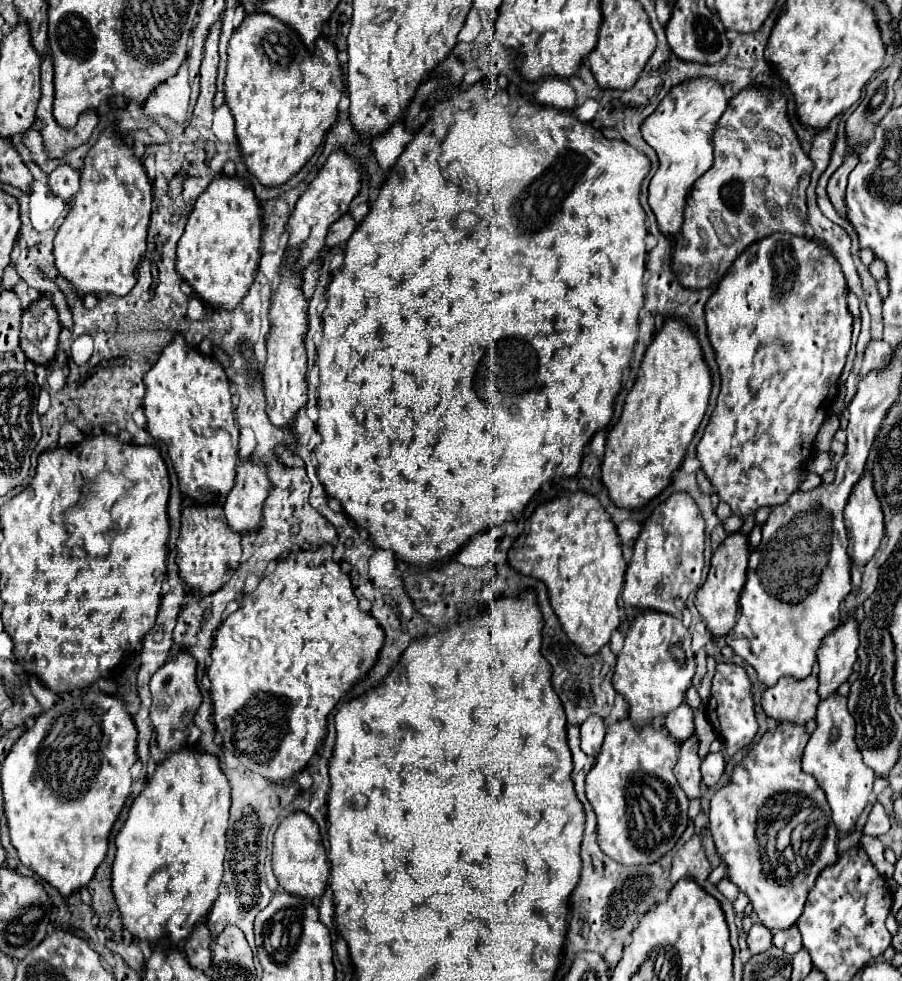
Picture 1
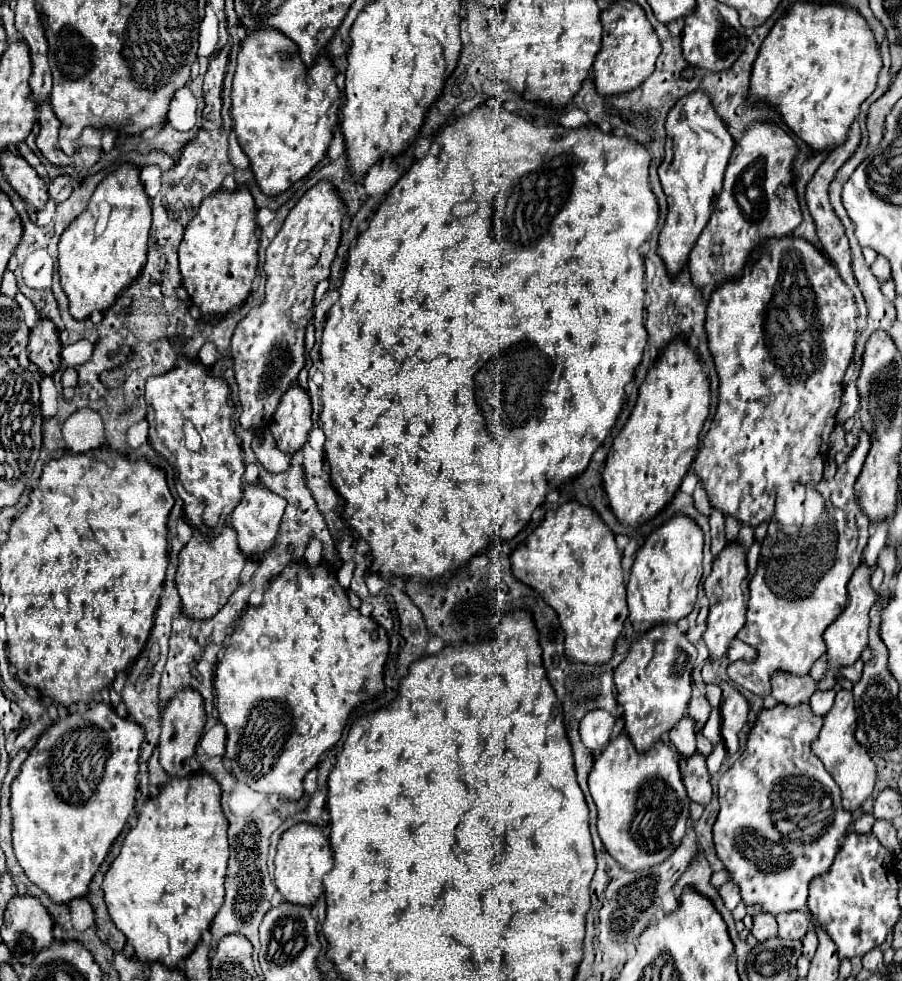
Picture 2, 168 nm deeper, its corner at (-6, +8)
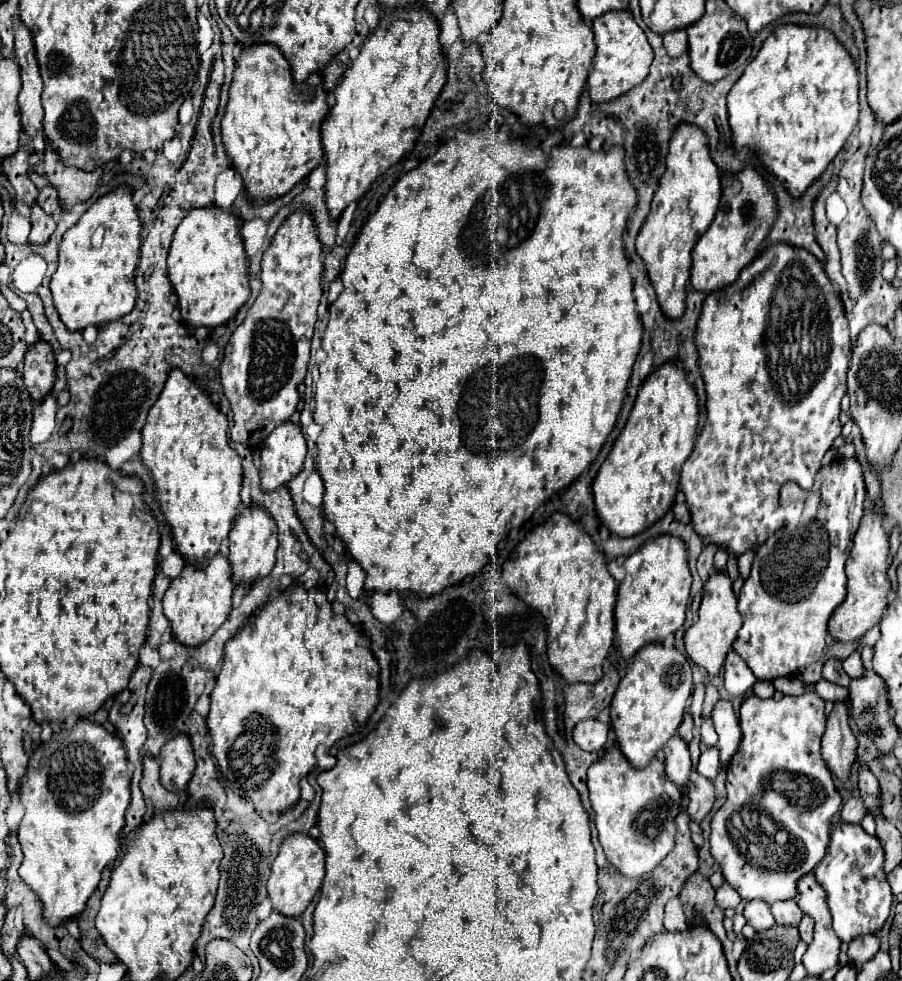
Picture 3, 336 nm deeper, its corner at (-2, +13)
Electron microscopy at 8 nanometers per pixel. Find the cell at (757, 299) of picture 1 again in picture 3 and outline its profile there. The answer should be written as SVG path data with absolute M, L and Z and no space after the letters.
M773 244L765 248L765 252L747 266L739 280L731 286L713 290L707 300L703 302L703 310L697 322L697 334L695 334L695 346L699 352L699 370L703 374L705 392L707 392L707 418L705 426L695 442L695 448L691 456L685 460L681 470L681 482L679 488L685 494L687 508L691 512L691 524L695 532L703 538L703 542L711 542L719 548L725 548L731 556L741 556L747 550L759 548L771 534L781 530L785 526L785 520L781 516L779 506L779 490L787 482L795 482L801 488L811 488L815 482L815 474L821 468L823 454L831 448L833 440L841 434L841 422L839 422L839 404L845 394L845 378L849 370L849 352L851 352L851 338L847 330L847 318L843 310L843 302L839 300L839 294L835 292L833 284L829 282L821 262L811 256L811 252L803 248L795 248L791 244Z

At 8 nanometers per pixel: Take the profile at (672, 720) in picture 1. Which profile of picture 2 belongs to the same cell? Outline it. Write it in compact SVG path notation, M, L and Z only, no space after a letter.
M685 715L683 721L679 721L671 731L669 731L669 739L675 745L675 749L685 755L691 757L697 749L695 749L695 721Z

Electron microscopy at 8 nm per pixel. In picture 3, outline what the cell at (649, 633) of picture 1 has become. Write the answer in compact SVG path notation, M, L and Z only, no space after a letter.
M647 644L633 656L631 668L621 678L621 684L609 706L617 746L631 766L647 766L667 744L667 740L677 734L685 706L689 706L691 692L691 666L675 648L667 648L665 644Z

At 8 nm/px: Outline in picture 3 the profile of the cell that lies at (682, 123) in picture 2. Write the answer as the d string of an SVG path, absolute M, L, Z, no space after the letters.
M681 124L671 138L667 170L655 192L651 214L647 214L647 222L641 226L635 240L635 252L645 262L645 270L651 286L655 288L657 302L667 318L681 318L685 310L687 284L691 276L691 250L705 234L707 226L711 226L719 198L721 178L709 156L705 134L693 124Z

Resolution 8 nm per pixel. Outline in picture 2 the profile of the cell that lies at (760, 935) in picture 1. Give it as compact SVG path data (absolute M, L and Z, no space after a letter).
M757 913L753 917L753 929L751 929L753 937L761 943L761 941L767 941L771 937L777 935L777 921L775 921L775 915L771 913Z

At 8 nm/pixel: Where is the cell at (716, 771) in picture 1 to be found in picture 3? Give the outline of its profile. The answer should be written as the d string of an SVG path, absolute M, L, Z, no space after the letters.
M705 748L701 758L699 758L699 764L697 764L697 772L709 780L713 780L719 772L719 752L717 748Z

